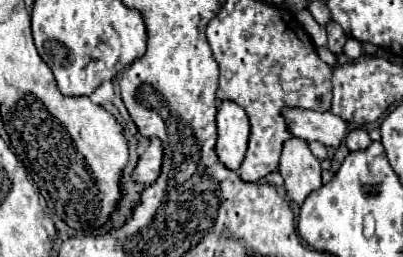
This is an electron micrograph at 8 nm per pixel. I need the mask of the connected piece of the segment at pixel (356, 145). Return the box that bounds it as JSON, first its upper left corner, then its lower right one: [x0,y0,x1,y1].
[345,129,371,151]

